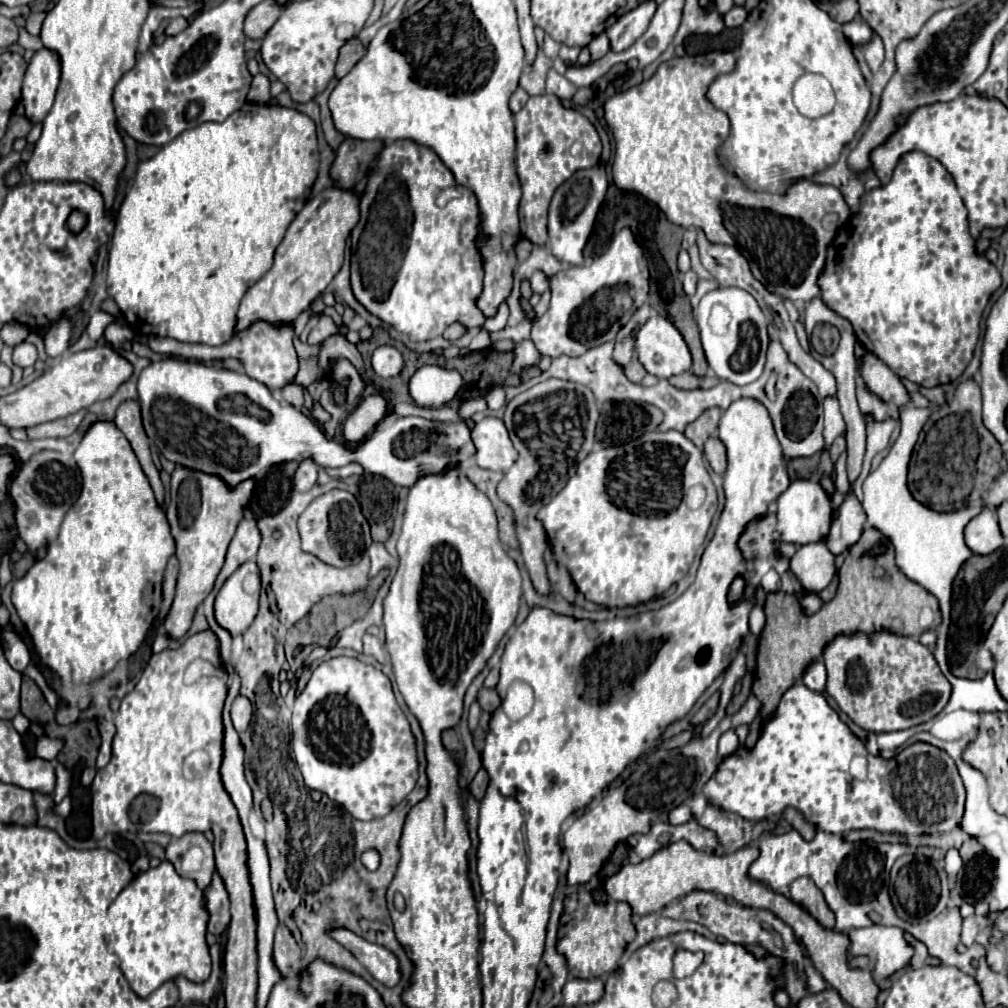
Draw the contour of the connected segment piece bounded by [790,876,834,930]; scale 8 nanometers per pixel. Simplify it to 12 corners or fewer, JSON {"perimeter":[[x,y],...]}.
{"perimeter":[[798,878],[790,900],[800,904],[824,928],[834,928],[834,914],[812,880]]}

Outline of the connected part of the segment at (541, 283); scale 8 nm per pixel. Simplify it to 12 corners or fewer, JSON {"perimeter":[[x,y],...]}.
{"perimeter":[[534,272],[530,278],[532,290],[538,294],[548,290],[544,272]]}

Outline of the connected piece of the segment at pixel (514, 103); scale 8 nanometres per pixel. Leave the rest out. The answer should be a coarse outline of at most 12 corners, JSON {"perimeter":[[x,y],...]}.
{"perimeter":[[524,88],[512,94],[510,110],[518,110],[526,104],[530,98]]}

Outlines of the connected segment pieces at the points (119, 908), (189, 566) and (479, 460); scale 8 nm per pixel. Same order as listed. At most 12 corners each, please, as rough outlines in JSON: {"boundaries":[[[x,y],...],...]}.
{"boundaries":[[[166,860],[110,904],[108,950],[146,998],[208,980],[208,912]],[[172,472],[180,574],[162,622],[180,640],[212,592],[252,494]],[[504,422],[472,430],[480,468],[506,472],[518,458]]]}

